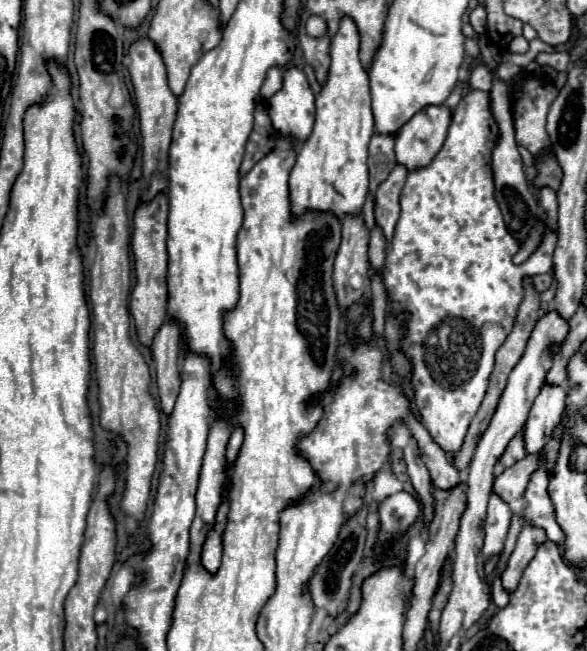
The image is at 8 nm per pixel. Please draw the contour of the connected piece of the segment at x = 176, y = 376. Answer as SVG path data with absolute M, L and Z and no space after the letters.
M166 320L158 330L152 354L156 360L156 384L160 408L166 416L172 414L172 404L180 392L180 328L178 322Z

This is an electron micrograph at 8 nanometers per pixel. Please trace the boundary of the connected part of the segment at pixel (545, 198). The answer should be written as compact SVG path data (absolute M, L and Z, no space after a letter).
M540 188L538 192L538 202L540 206L546 210L548 214L548 224L552 230L556 230L556 212L558 212L558 204L556 204L556 192L552 188Z

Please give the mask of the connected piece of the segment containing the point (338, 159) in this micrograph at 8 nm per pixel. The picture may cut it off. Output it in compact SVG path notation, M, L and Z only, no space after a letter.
M344 18L340 22L340 30L332 38L330 46L330 74L326 84L322 86L320 94L316 96L316 122L310 138L302 144L298 150L296 164L290 172L290 210L294 218L300 218L304 212L332 212L338 218L344 216L356 216L356 212L362 212L362 206L368 196L368 142L374 134L374 118L370 108L370 86L368 86L368 72L362 68L358 60L358 28L350 18Z

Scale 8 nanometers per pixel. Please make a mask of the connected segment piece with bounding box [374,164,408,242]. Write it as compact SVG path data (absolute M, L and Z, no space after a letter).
M396 164L386 182L378 186L374 196L374 218L388 242L392 242L392 228L396 228L396 220L400 218L400 192L406 176L406 168Z

